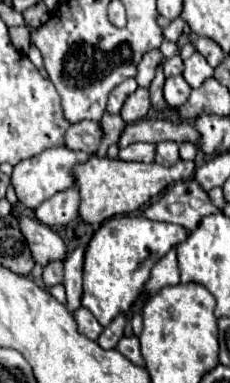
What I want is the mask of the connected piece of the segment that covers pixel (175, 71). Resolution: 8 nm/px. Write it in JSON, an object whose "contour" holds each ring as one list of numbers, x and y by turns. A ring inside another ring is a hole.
{"contour":[[174,55,174,57,164,61,164,75,166,77,180,75,180,73,182,73,182,59,180,59,180,55]]}

